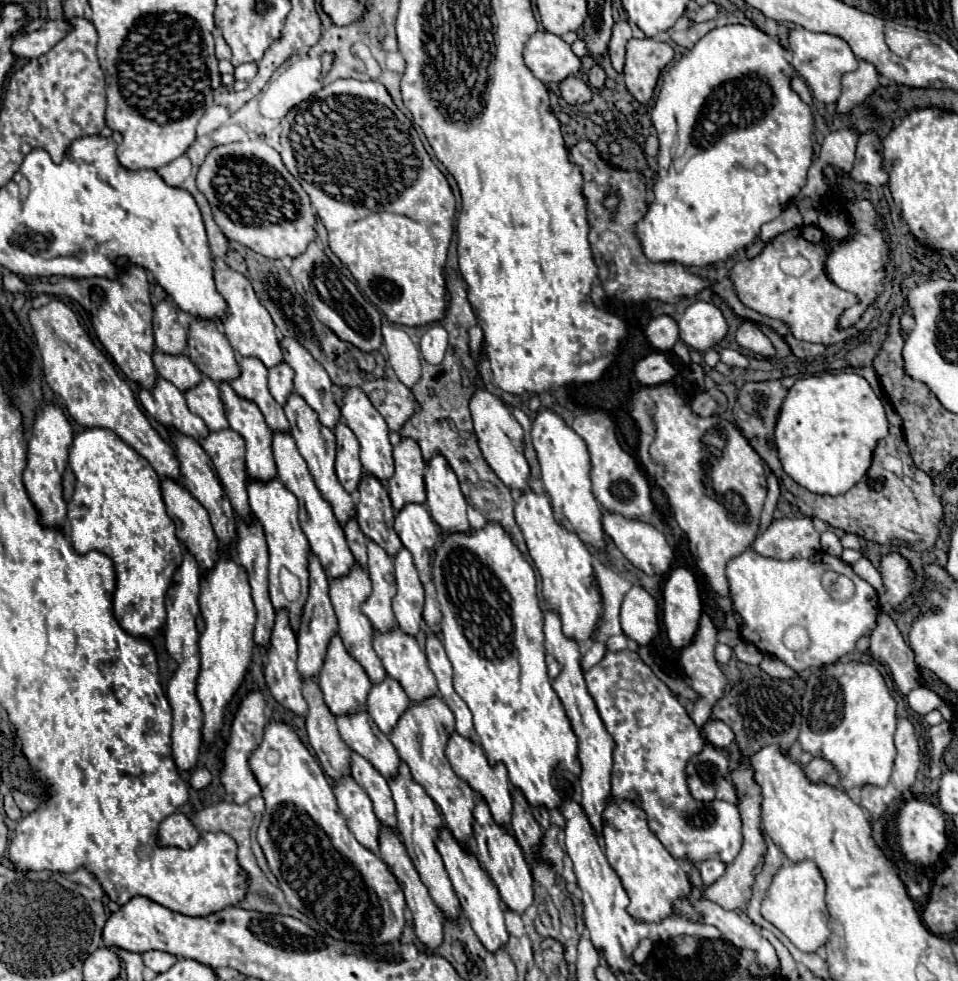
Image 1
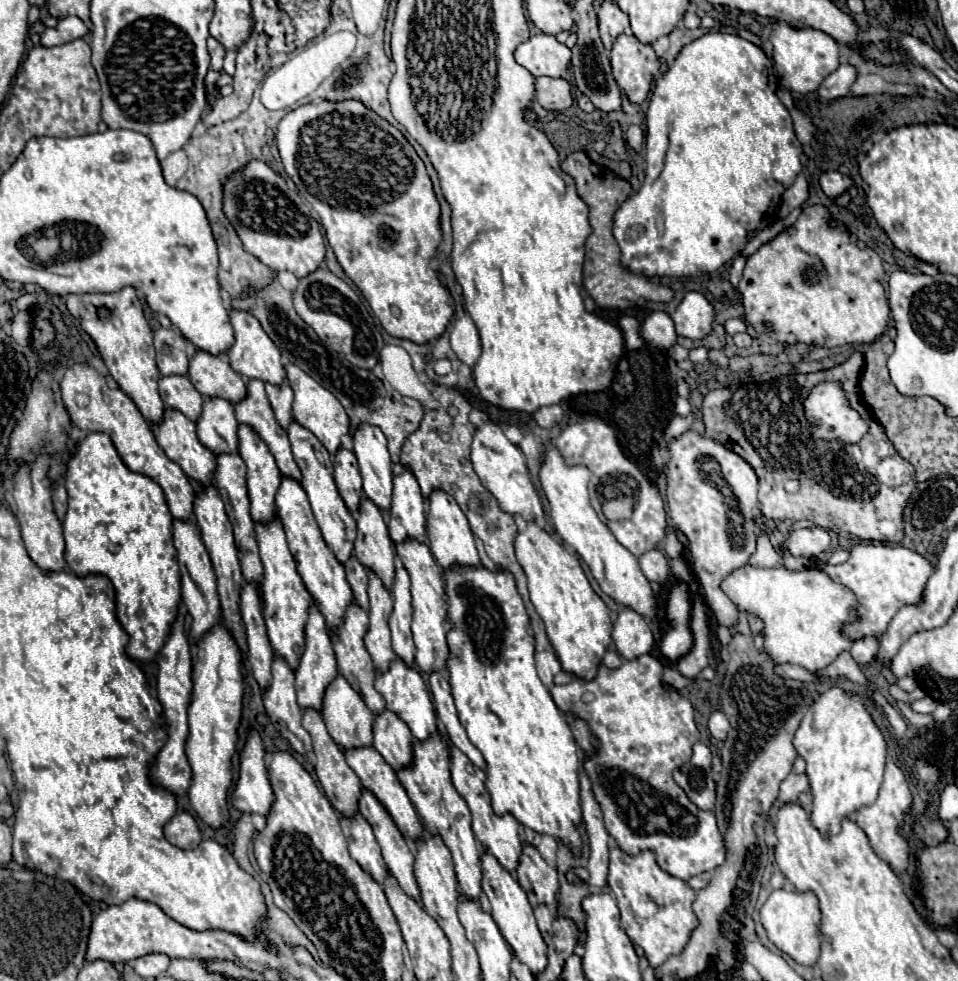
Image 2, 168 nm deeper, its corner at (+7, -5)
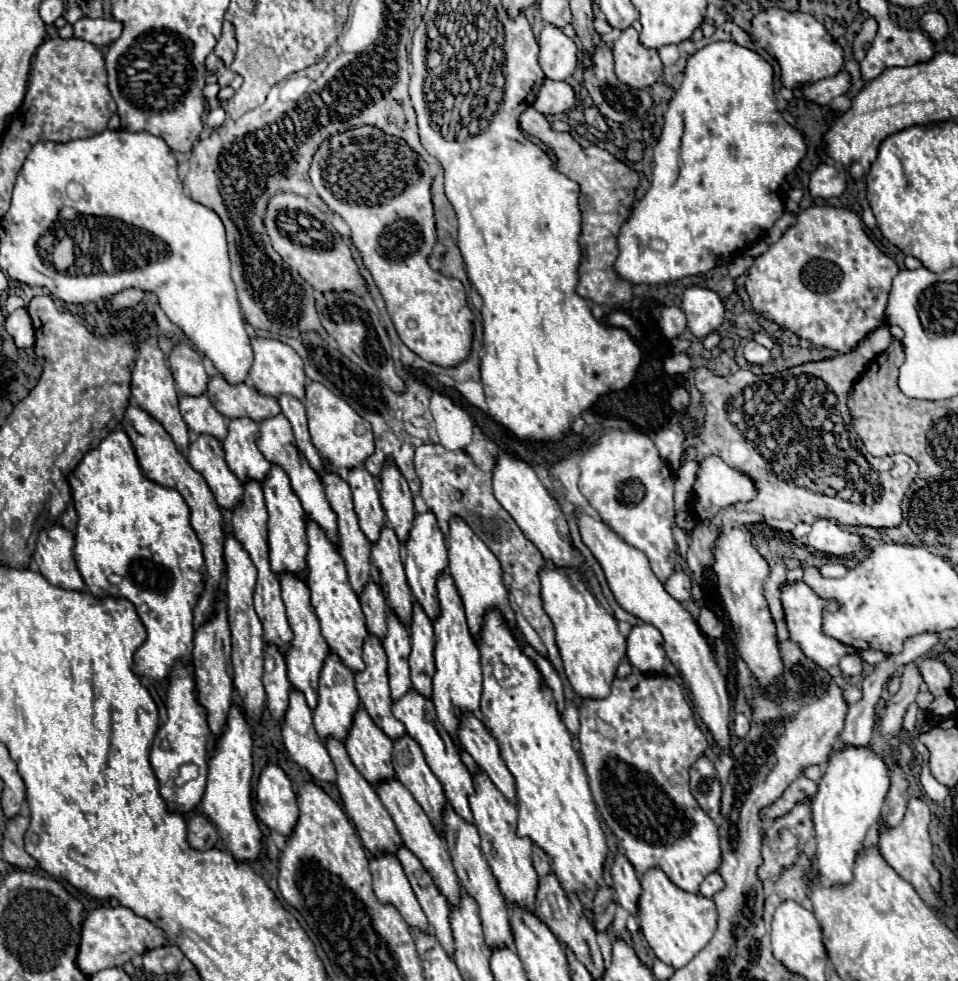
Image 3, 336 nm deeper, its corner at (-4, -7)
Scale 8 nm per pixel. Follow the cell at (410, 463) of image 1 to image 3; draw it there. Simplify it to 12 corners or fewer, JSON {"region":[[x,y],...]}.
{"region":[[415,514],[405,572],[427,616],[439,614],[435,580],[447,546],[435,514]]}

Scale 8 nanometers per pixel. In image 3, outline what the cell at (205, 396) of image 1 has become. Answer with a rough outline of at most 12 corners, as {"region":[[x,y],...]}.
{"region":[[233,418],[223,438],[225,460],[245,484],[263,482],[269,462],[255,438],[259,424]]}

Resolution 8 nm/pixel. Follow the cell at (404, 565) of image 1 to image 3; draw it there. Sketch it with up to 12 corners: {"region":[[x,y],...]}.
{"region":[[413,604],[411,682],[431,698],[433,626]]}

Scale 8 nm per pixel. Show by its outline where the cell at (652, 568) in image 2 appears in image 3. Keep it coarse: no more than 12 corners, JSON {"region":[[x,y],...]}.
{"region":[[675,570],[665,590],[679,602],[691,600],[691,578]]}

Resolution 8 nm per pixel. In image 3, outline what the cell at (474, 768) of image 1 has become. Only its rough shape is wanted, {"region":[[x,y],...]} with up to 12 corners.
{"region":[[479,768],[469,804],[509,904],[531,908],[539,876],[517,808]]}

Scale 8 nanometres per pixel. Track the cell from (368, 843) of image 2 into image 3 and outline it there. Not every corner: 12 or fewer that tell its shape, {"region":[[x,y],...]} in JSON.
{"region":[[397,856],[369,858],[373,888],[415,930],[427,918]]}

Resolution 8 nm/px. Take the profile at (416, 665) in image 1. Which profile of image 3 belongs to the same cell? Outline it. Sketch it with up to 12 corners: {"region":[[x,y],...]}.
{"region":[[409,688],[393,714],[417,740],[453,810],[473,822],[473,776],[433,702]]}

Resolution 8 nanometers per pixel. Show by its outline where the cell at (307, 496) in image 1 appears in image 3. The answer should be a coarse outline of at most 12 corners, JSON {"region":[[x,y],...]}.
{"region":[[307,524],[311,606],[329,648],[365,668],[363,610],[323,528]]}

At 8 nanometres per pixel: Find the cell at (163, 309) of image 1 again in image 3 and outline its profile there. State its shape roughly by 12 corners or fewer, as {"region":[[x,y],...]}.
{"region":[[187,342],[169,354],[181,394],[203,394],[207,372]]}

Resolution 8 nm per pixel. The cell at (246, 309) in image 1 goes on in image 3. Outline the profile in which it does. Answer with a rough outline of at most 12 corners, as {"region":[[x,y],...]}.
{"region":[[251,338],[251,384],[277,398],[305,396],[297,352],[277,338]]}

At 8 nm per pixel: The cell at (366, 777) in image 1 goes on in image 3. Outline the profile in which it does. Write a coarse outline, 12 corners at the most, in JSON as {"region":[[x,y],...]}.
{"region":[[405,844],[397,858],[441,946],[453,954],[449,902]]}

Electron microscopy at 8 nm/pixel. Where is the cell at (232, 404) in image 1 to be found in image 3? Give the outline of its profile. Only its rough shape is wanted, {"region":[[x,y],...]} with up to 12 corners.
{"region":[[287,474],[263,480],[275,574],[307,578],[305,510]]}

